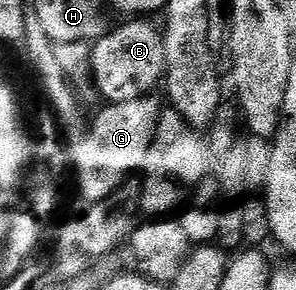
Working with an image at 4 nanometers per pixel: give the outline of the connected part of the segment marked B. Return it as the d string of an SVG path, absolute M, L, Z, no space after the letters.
M125 20L122 26L114 25L109 33L92 43L91 82L97 85L106 103L126 102L152 95L162 85L165 76L165 35L149 23L149 20Z

